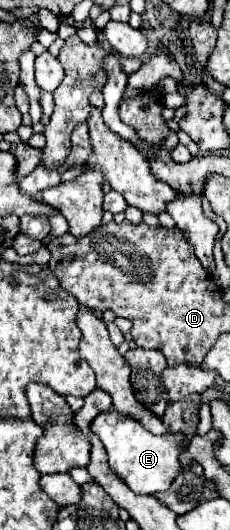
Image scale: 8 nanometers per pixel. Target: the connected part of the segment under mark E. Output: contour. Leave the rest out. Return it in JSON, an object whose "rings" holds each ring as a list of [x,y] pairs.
{"rings":[[[109,409],[91,423],[91,431],[101,439],[109,455],[109,469],[137,495],[153,495],[167,491],[173,479],[183,471],[179,455],[185,451],[185,435],[165,433],[153,435],[137,419],[121,415],[115,409]]]}

